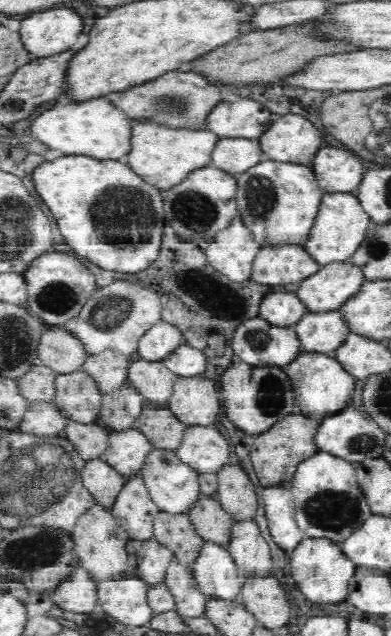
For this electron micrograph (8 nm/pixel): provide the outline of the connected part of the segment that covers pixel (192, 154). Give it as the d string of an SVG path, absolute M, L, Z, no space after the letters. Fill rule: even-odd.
M145 116L131 124L129 152L124 161L139 176L165 190L181 182L191 168L211 164L212 150L219 139L207 128L179 128Z

